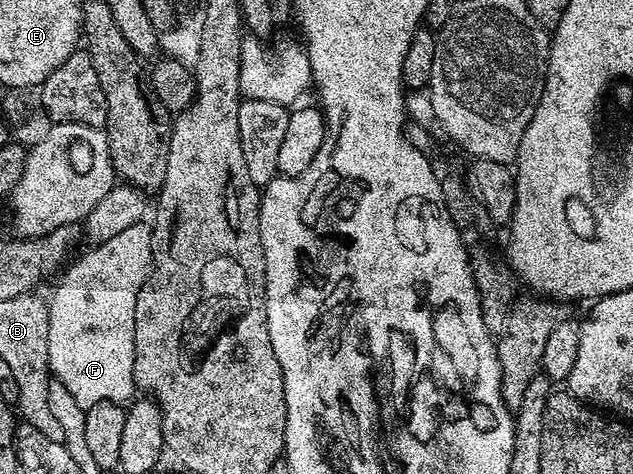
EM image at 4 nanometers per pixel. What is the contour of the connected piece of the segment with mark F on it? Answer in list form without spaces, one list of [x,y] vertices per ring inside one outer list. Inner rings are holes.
[[[139,222],[131,225],[128,229],[108,239],[108,241],[92,246],[88,254],[83,254],[77,261],[76,259],[64,270],[64,273],[52,299],[48,300],[48,331],[47,331],[47,353],[49,368],[54,378],[65,385],[71,393],[73,399],[77,401],[83,409],[97,405],[100,401],[111,401],[112,403],[124,404],[128,402],[135,393],[136,383],[134,381],[134,349],[135,349],[135,303],[138,300],[139,289],[146,283],[150,269],[153,264],[153,250],[151,241],[153,240],[152,226],[146,222]]]

